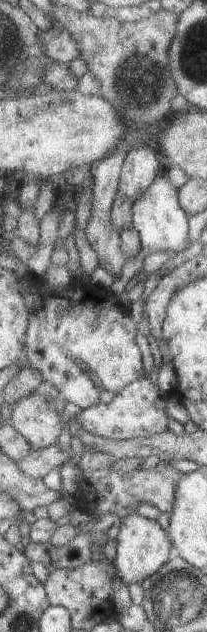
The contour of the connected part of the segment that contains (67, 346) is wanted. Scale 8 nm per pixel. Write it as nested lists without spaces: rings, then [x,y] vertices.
[[[31,269],[27,276],[33,298],[31,302],[28,302],[32,310],[32,321],[27,337],[29,352],[23,362],[25,366],[40,370],[45,381],[63,390],[63,394],[67,394],[67,400],[80,406],[82,410],[93,408],[101,403],[99,399],[101,390],[107,390],[116,396],[131,383],[147,377],[145,364],[143,364],[143,352],[137,344],[138,324],[129,317],[129,310],[124,310],[119,296],[92,282],[87,284],[75,280],[64,290],[57,290],[53,289],[49,282],[37,278]]]

